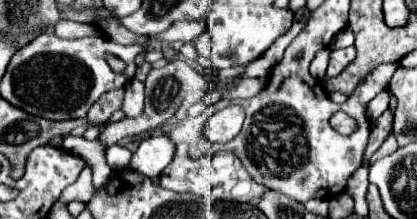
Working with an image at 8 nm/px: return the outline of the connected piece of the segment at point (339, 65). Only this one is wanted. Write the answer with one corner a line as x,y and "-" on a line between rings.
348,46
348,48
342,48
342,50
332,50
330,64
328,64
328,70
326,70
326,78
338,76
354,58
356,58
354,46

